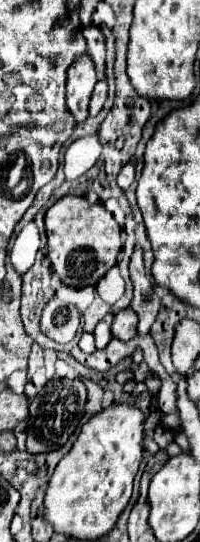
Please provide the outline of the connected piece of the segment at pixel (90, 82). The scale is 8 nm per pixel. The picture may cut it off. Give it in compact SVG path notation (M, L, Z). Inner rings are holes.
M88 53L76 57L72 65L68 67L68 95L66 103L74 119L80 123L82 119L88 117L88 101L96 83L96 73L94 73L94 63L88 57Z

